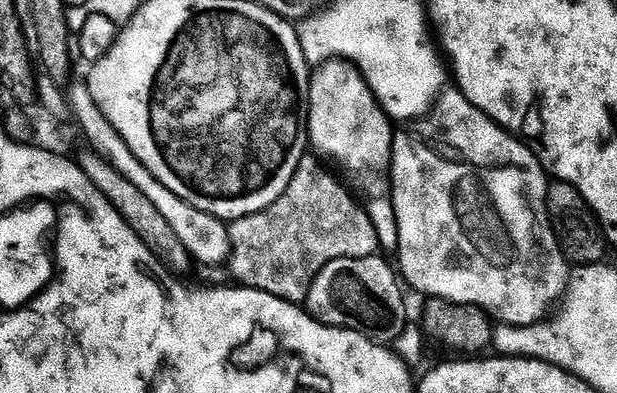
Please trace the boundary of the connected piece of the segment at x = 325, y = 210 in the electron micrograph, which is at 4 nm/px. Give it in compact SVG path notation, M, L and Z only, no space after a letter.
M306 155L302 163L298 163L298 171L294 171L294 179L290 179L290 187L282 191L278 200L270 203L270 207L228 225L230 256L226 265L227 268L232 268L233 275L240 280L237 282L243 288L266 291L283 301L304 303L308 300L308 292L318 271L322 271L326 263L334 263L334 259L362 259L377 256L380 244L378 235L374 231L374 223L370 223L367 209L323 167L325 168L319 156Z

